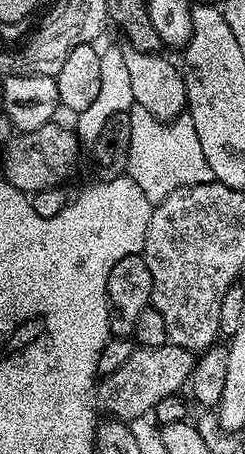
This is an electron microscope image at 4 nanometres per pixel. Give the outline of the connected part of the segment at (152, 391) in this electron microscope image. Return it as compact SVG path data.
M166 343L153 348L137 347L130 359L114 374L103 377L94 393L95 399L108 411L113 420L131 422L140 416L148 416L162 402L162 398L175 396L180 387L187 385L192 379L192 371L197 357L188 348L174 343Z

